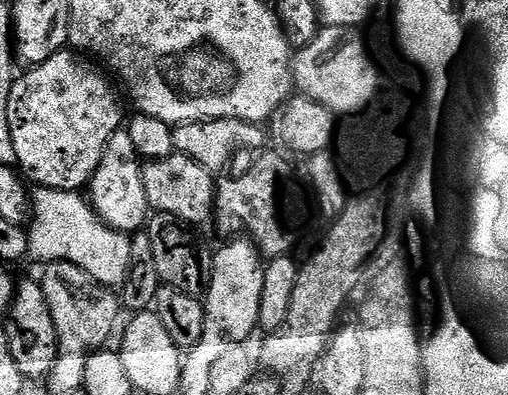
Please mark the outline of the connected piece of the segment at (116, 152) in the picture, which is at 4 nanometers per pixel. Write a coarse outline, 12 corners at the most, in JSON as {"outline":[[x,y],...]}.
{"outline":[[128,128],[111,135],[87,200],[121,233],[151,216]]}

